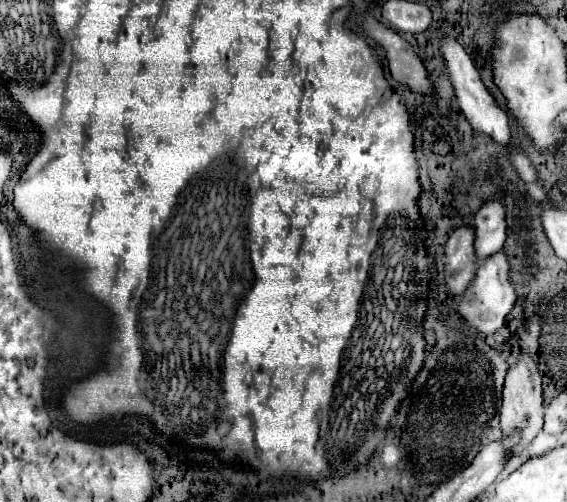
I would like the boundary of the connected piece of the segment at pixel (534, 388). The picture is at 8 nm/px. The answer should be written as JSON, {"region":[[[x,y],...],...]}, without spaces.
{"region":[[[520,356],[518,362],[512,364],[508,374],[506,374],[506,382],[504,382],[504,390],[502,390],[502,408],[500,408],[500,428],[502,428],[504,438],[508,438],[516,432],[520,434],[520,442],[508,452],[510,458],[520,456],[522,448],[526,444],[530,444],[536,438],[536,434],[542,430],[542,426],[544,426],[542,402],[544,402],[544,398],[542,398],[542,374],[530,356]]]}

